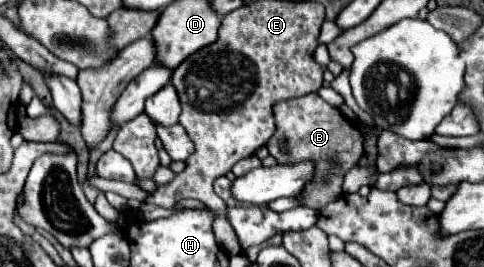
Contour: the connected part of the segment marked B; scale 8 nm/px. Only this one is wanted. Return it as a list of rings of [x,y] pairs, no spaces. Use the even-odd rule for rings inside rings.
[[[309,93],[297,99],[279,101],[273,105],[277,131],[267,143],[269,155],[277,159],[279,165],[293,165],[297,161],[313,161],[315,171],[313,179],[305,183],[305,189],[295,195],[295,199],[303,207],[321,209],[329,201],[335,201],[343,189],[343,177],[349,169],[353,169],[363,157],[363,135],[361,131],[347,121],[347,117],[337,109],[325,103],[317,93]]]

